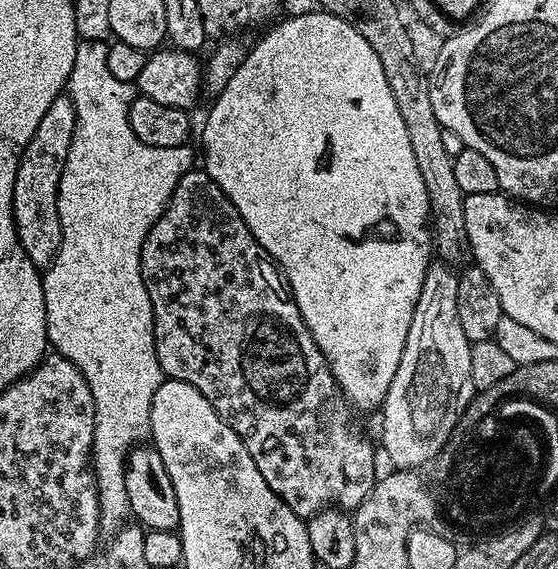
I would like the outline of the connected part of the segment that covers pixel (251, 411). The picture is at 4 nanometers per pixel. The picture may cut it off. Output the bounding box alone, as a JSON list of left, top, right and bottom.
[140,167,378,519]

